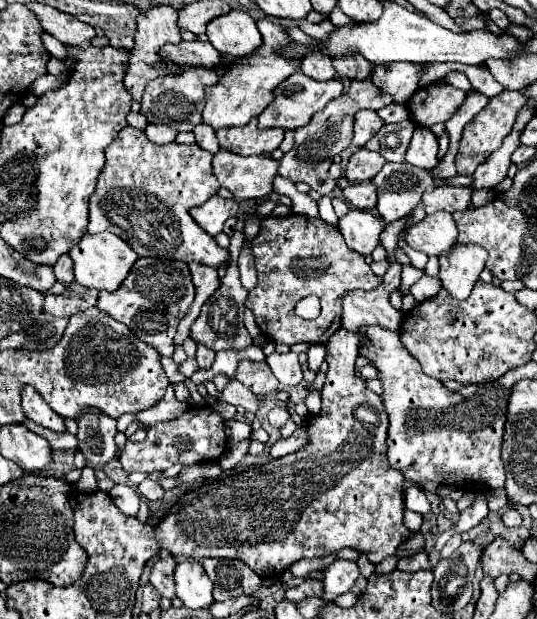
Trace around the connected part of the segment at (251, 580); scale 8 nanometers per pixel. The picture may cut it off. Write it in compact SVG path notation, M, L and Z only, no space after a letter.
M203 559L201 565L215 583L215 601L227 601L235 595L253 595L261 587L259 575L239 559Z

